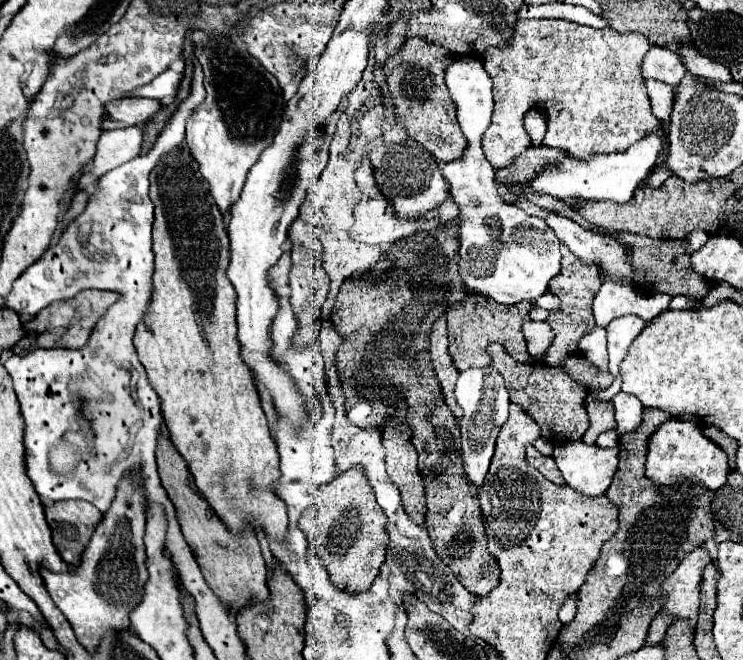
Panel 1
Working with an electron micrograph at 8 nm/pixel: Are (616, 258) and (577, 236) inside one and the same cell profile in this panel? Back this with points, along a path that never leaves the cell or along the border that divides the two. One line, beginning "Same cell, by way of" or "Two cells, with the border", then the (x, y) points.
Same cell, by way of (598, 245)

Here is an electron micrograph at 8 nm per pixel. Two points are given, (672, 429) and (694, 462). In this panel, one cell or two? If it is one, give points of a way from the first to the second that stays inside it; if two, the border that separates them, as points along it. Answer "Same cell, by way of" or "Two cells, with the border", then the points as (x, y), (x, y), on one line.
Same cell, by way of (686, 448), (698, 455)

